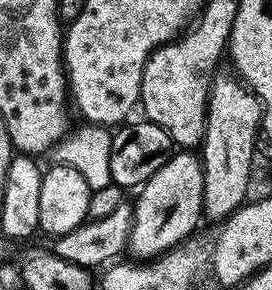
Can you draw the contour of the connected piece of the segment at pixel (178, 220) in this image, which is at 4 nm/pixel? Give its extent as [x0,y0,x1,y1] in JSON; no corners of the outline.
[128,152,205,260]

